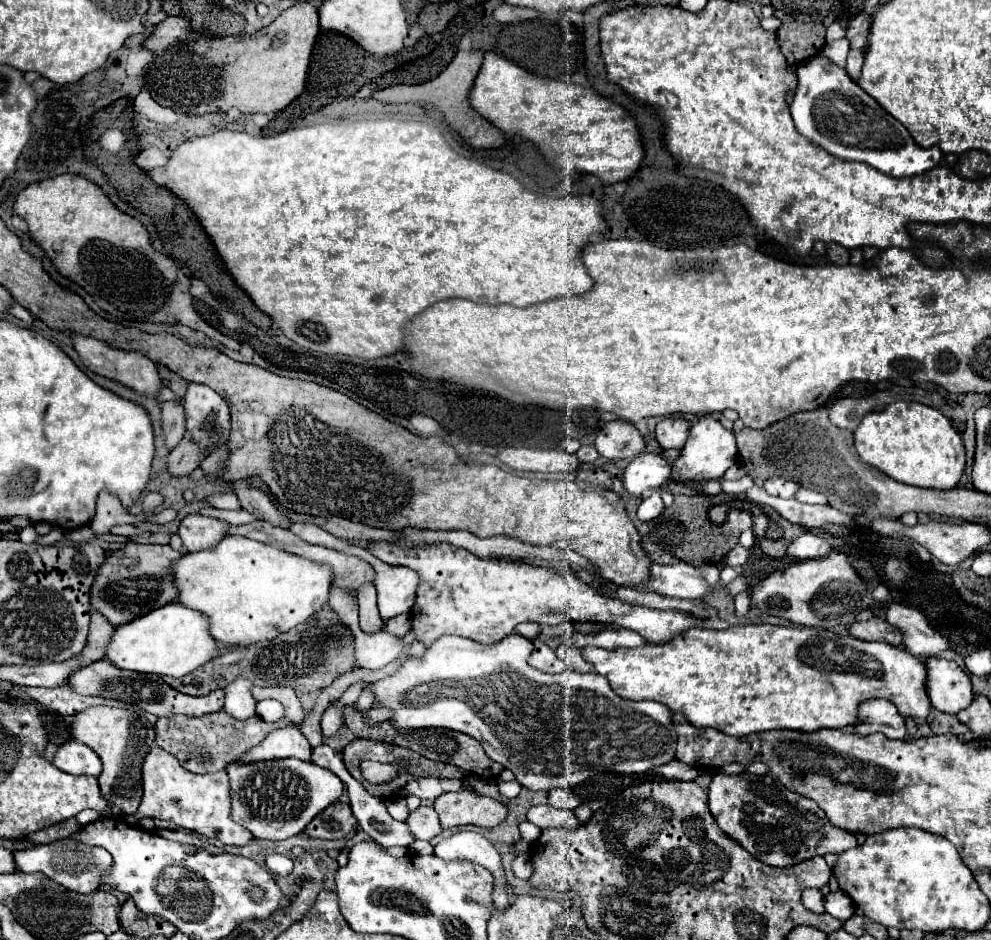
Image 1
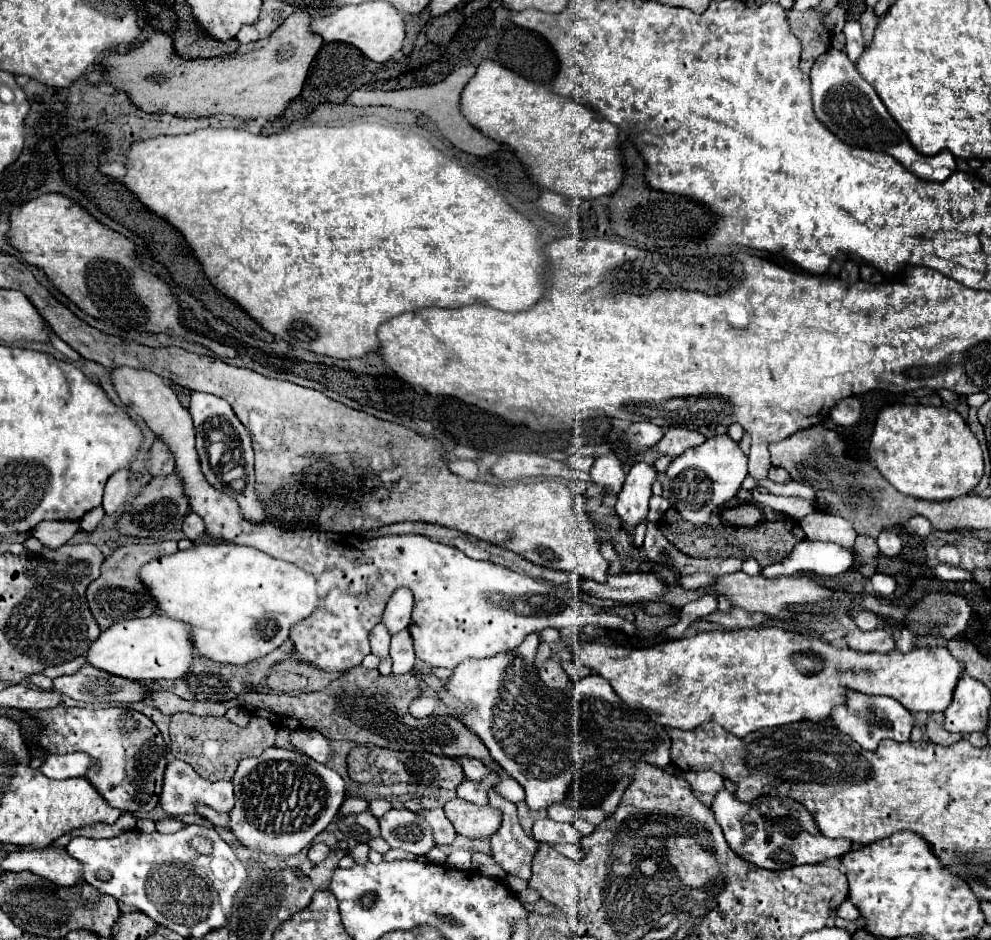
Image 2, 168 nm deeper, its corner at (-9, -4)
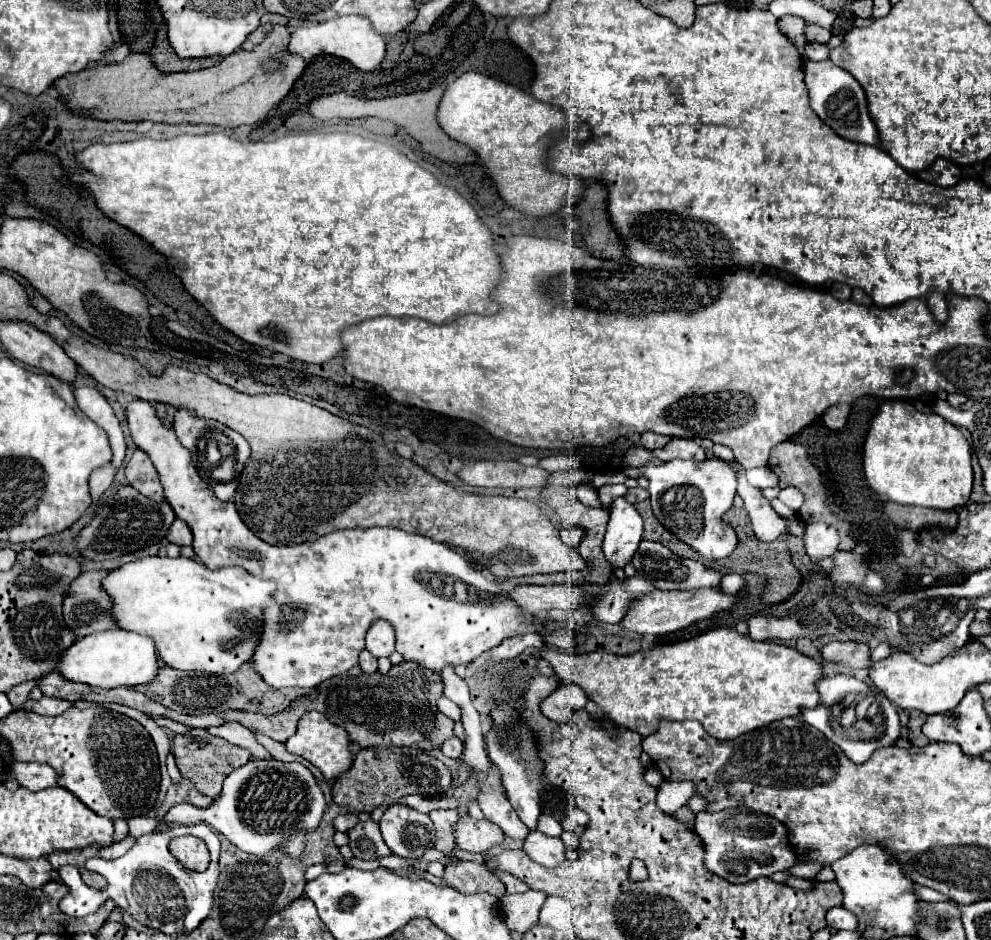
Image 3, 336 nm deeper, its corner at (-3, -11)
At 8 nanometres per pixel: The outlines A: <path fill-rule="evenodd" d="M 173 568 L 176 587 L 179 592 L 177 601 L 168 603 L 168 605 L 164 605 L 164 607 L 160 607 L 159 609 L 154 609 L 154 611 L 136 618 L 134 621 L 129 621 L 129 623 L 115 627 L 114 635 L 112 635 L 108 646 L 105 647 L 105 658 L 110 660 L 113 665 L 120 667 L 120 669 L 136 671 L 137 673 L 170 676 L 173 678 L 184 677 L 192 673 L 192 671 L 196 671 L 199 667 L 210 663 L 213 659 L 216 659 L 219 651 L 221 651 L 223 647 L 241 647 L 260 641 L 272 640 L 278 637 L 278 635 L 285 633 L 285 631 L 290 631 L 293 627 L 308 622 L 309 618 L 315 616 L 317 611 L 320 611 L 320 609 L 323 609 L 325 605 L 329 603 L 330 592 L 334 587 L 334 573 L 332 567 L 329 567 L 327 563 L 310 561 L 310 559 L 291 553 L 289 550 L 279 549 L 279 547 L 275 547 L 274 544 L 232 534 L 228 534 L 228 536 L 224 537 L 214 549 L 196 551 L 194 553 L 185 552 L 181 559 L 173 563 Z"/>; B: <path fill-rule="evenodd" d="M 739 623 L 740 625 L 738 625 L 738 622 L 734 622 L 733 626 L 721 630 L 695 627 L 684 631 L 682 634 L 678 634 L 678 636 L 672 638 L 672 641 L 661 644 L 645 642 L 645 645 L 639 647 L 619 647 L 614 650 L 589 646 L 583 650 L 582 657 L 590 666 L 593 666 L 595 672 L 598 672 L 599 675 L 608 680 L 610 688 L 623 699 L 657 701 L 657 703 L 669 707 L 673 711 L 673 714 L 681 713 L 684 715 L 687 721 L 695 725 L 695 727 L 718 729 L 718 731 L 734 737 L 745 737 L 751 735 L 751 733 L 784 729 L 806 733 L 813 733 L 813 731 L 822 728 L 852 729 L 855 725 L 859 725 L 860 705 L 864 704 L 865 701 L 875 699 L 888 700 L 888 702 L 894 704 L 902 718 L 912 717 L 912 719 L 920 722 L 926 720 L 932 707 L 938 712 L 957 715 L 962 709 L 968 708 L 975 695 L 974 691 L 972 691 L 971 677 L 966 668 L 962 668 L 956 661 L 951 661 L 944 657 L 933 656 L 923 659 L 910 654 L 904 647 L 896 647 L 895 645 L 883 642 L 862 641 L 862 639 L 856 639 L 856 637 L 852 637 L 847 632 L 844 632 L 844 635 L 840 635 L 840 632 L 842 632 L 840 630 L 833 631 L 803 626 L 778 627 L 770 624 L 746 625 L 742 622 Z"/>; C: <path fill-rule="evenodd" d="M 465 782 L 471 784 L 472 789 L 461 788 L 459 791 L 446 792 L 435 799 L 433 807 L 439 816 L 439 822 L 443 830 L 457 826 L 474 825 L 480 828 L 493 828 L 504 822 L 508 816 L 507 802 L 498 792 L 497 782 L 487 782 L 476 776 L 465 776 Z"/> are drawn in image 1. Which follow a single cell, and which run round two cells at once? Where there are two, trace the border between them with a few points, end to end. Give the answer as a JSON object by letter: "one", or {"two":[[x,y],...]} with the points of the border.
{"A":{"two":[[177,601],[200,611],[208,619],[208,632],[222,647]]},"B":{"two":[[924,659],[922,661],[926,673],[924,677],[924,690],[932,706]]},"C":{"two":[[472,790],[487,795],[502,800]]}}

